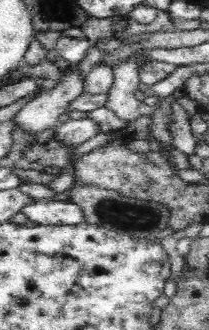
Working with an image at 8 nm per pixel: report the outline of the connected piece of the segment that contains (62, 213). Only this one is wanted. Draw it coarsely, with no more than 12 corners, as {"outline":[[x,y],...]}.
{"outline":[[41,199],[21,212],[36,225],[86,222],[69,200]]}

